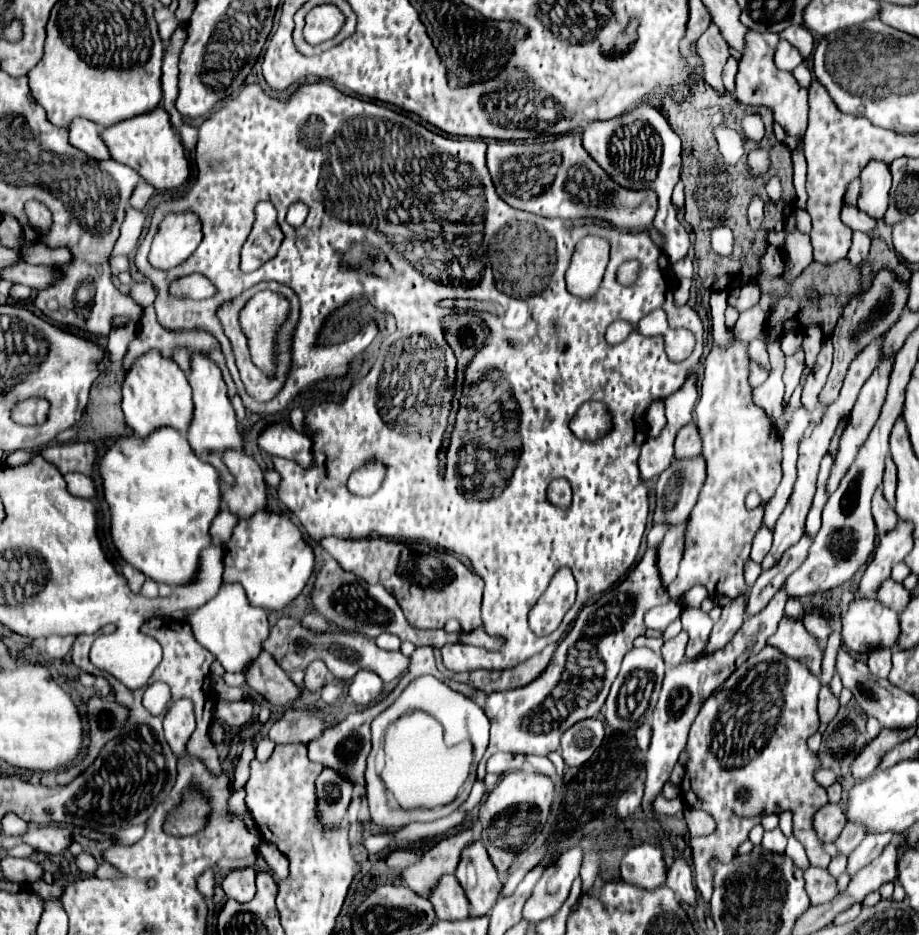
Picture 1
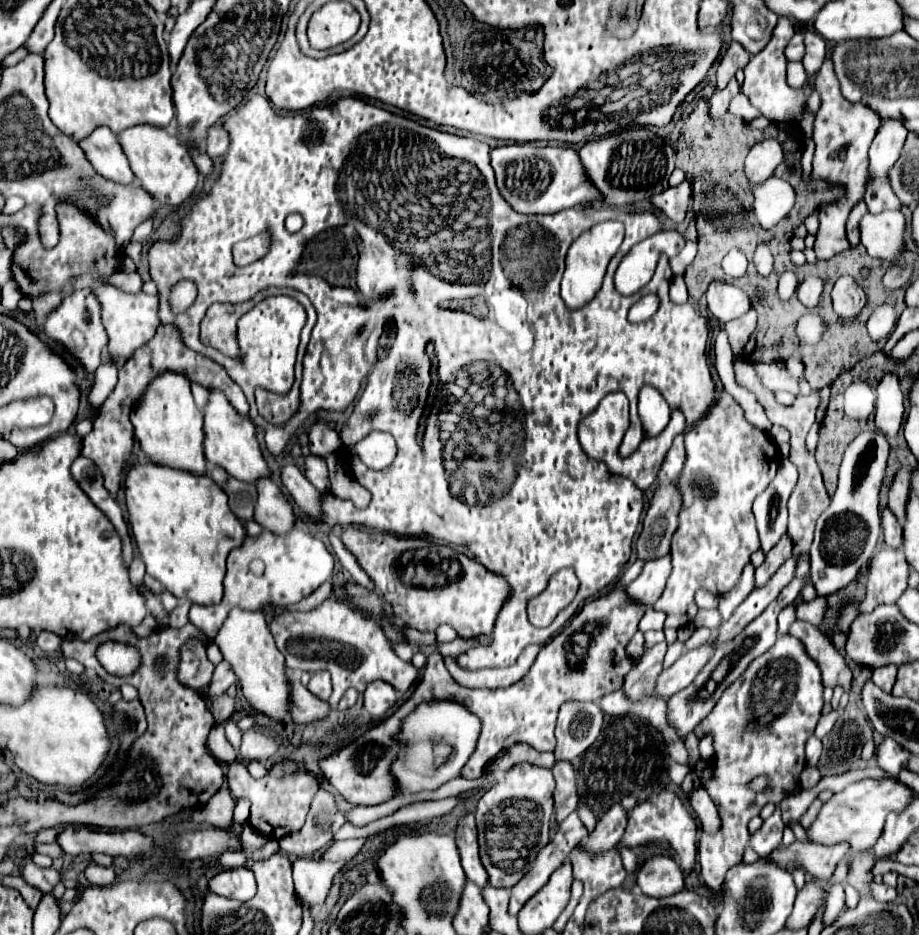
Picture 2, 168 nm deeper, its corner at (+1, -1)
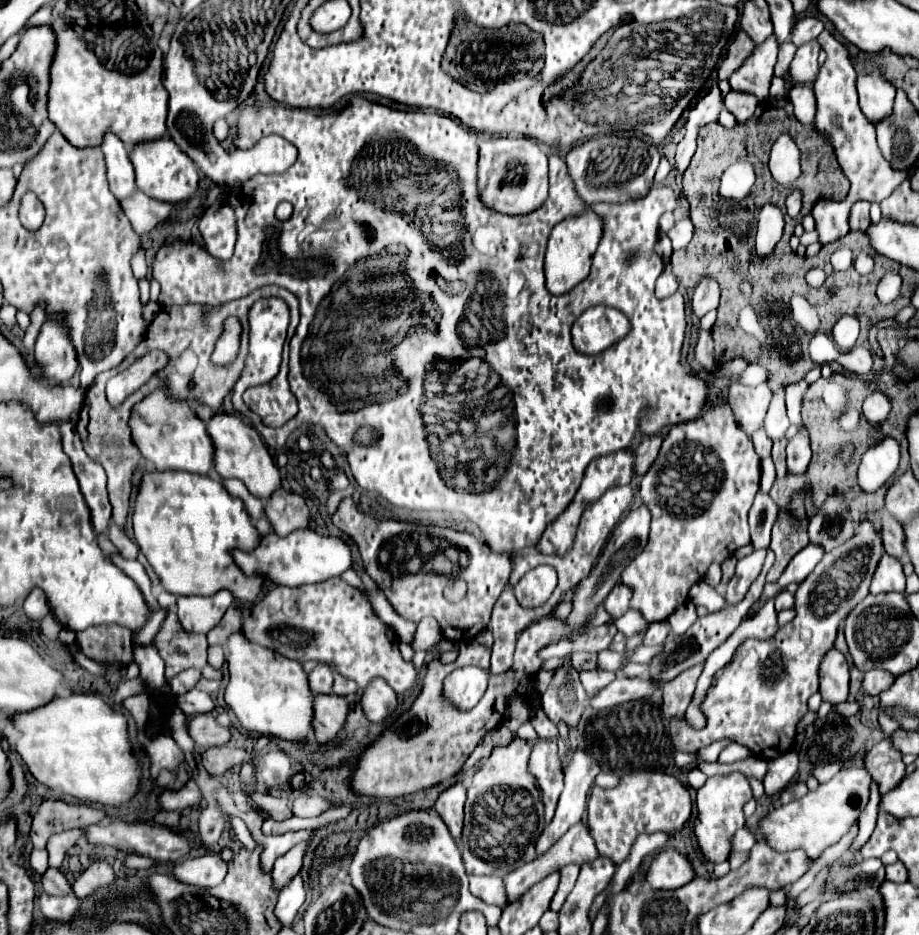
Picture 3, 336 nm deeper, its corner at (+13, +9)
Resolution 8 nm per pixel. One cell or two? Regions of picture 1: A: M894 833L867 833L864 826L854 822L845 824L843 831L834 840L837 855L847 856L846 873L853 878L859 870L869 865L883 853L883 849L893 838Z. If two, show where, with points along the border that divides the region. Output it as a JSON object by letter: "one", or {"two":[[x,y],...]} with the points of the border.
{"A":{"two":[[867,833],[857,845],[848,857]]}}

